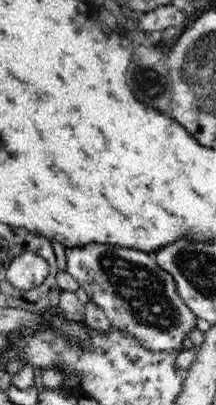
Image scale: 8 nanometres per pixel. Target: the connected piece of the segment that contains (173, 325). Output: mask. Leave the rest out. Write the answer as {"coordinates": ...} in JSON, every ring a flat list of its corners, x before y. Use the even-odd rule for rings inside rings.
{"coordinates":[[94,242,66,249,66,257,67,272,104,311,112,328,135,337,147,352,184,350,184,338,196,328,196,314,182,301,173,275,162,269,157,254]]}

